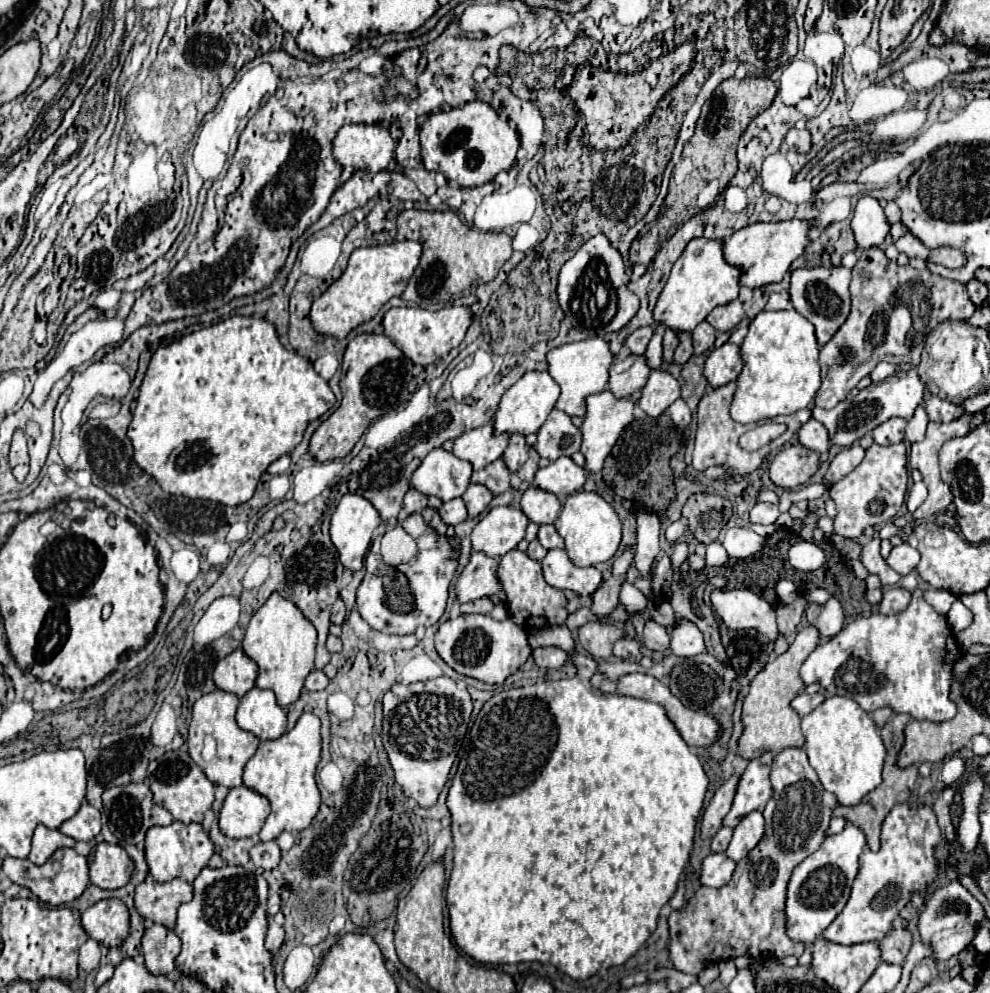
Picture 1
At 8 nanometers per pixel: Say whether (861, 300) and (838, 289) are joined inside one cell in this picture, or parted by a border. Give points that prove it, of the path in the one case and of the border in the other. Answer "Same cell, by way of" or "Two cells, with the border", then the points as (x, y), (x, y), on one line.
Two cells, with the border (820, 347), (826, 345), (832, 339), (850, 314), (851, 293), (849, 286), (851, 283), (851, 270)

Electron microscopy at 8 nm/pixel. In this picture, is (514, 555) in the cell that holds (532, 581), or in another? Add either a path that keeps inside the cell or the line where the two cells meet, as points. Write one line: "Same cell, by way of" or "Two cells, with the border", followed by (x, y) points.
Same cell, by way of (522, 568)

